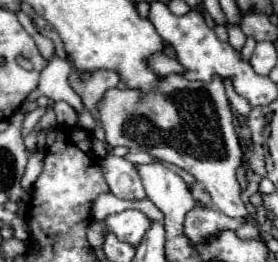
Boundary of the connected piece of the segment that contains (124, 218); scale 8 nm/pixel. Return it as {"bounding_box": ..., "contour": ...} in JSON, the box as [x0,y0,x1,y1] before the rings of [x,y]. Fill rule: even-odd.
{"bounding_box":[105,209,151,245],"contour":[[[127,209],[115,215],[109,215],[105,219],[105,225],[109,227],[109,231],[113,231],[117,235],[119,241],[131,243],[131,245],[139,245],[145,231],[149,229],[151,221],[137,209]]]}

